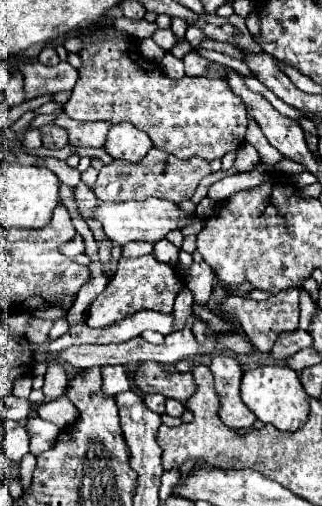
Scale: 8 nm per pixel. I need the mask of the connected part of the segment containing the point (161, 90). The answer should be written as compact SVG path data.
M98 27L96 31L82 33L80 39L84 41L84 47L78 51L82 67L78 69L80 77L72 89L70 101L64 105L64 113L68 117L78 121L128 121L140 131L148 133L154 141L154 147L164 149L178 159L202 157L206 161L214 161L230 151L236 151L244 141L248 127L246 107L242 105L242 99L232 93L226 81L208 77L182 77L174 81L164 75L160 65L142 57L136 39L122 37L114 27Z

